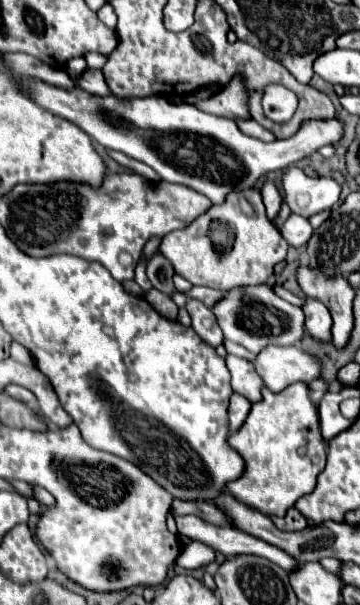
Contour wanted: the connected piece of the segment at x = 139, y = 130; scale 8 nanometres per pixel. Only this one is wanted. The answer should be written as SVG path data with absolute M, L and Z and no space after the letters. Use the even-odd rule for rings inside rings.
M17 80L23 82L21 86L37 104L77 124L101 146L125 152L127 156L145 162L161 176L161 180L189 186L205 194L209 200L213 200L213 204L221 204L231 190L253 188L255 182L267 172L281 170L313 154L317 148L341 140L343 136L343 126L331 118L305 122L295 136L267 144L243 134L229 118L211 116L187 102L169 102L165 96L91 96L77 86L63 90L41 80ZM169 174L175 174L177 178L169 178Z

